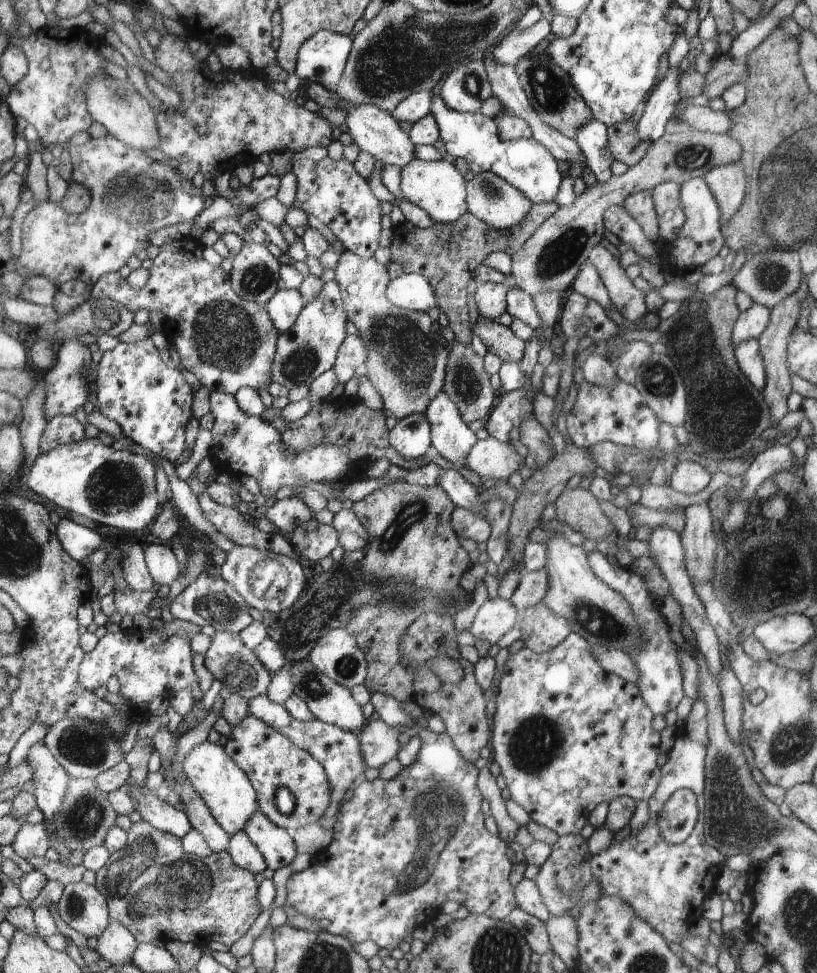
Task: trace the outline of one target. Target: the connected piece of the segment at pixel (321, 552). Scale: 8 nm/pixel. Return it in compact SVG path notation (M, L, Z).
M316 519L306 522L288 536L299 556L310 562L320 562L338 546L339 536L332 525L318 523Z

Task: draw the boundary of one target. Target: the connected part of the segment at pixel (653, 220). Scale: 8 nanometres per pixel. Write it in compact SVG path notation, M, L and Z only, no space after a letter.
M640 191L626 197L621 204L633 220L645 232L645 235L653 242L659 241L659 224L654 208L654 201L650 191Z

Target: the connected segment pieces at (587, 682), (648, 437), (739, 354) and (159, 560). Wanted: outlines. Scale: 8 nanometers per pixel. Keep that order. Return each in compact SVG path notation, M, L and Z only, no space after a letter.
M577 632L570 633L556 648L552 650L535 653L530 649L520 649L515 654L509 653L509 657L502 666L502 675L500 684L498 684L498 693L496 698L496 711L492 722L495 722L494 733L492 733L490 750L492 752L491 760L498 762L501 774L506 780L508 792L511 799L520 804L530 818L554 830L558 836L573 834L586 826L588 814L600 804L600 802L610 802L618 797L630 797L636 800L648 800L658 784L660 784L660 774L658 774L658 754L660 754L660 736L652 728L652 710L644 700L642 692L635 684L626 682L616 674L604 670L604 667L598 662L596 655L591 649L591 644Z
M584 380L579 383L573 408L566 417L570 440L583 449L602 441L632 447L636 451L653 451L659 446L658 415L643 402L634 385L618 381L614 386L600 386Z
M751 338L736 345L736 358L744 376L762 392L766 385L766 368L761 355L759 340Z
M152 544L145 550L145 561L156 584L170 586L181 573L180 564L166 544Z

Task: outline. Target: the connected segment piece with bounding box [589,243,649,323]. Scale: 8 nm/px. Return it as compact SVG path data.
M608 244L594 246L589 252L589 262L597 268L613 306L628 322L636 322L649 312L644 293L626 276L616 259L616 253L610 250Z

